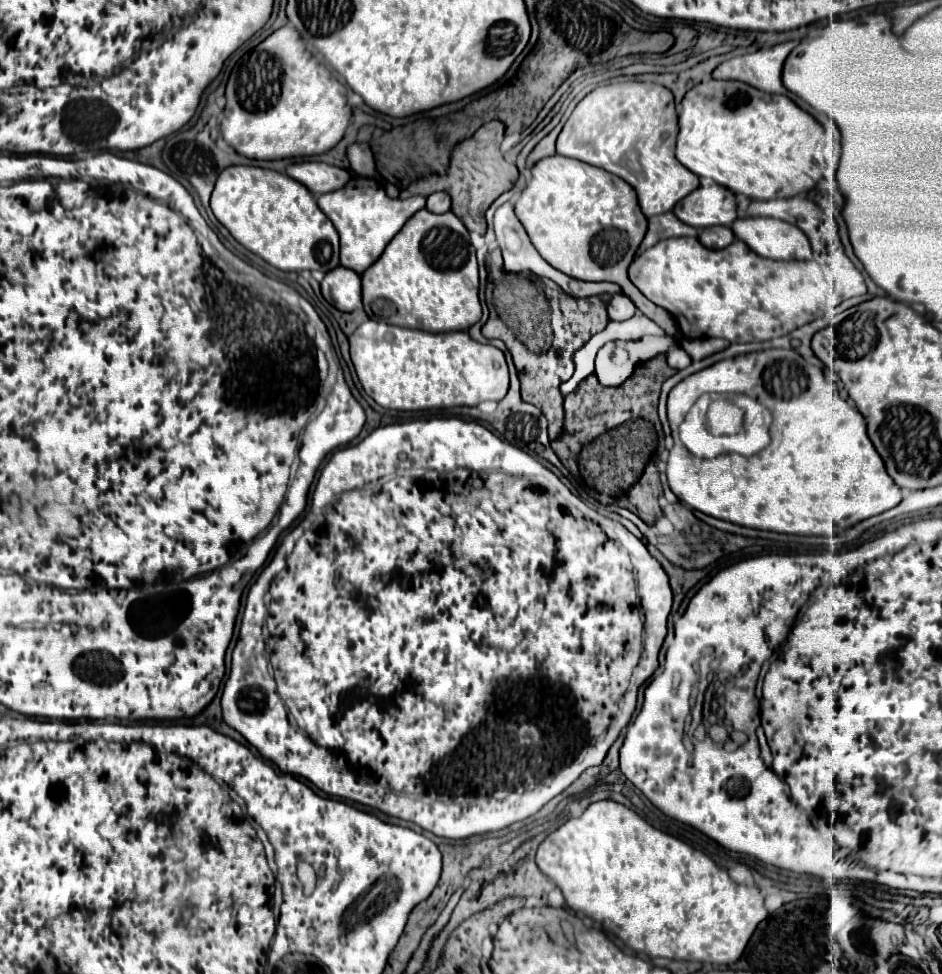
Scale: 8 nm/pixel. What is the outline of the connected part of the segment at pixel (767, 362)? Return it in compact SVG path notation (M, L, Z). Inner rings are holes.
M762 350L752 354L742 354L712 364L676 384L668 394L668 420L672 428L674 448L668 460L668 484L672 492L690 508L710 514L714 518L758 528L800 536L830 536L842 534L850 526L872 518L880 512L894 508L902 500L902 490L892 484L880 454L872 446L866 434L864 416L850 408L838 394L836 386L828 382L820 368L808 366L806 360L796 350ZM702 394L746 394L758 398L760 404L772 412L772 432L770 444L756 456L718 456L716 460L700 460L680 444L678 424L684 420L692 404Z

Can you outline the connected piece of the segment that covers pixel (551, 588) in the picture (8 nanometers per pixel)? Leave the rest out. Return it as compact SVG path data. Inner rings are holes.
M459 417L414 420L406 422L406 424L392 424L392 426L376 428L360 444L336 450L332 454L332 458L328 460L328 464L324 466L320 478L318 478L318 484L316 484L316 490L314 490L314 508L324 508L324 510L322 510L320 516L316 516L316 520L312 522L310 530L306 530L302 534L302 538L294 544L292 552L286 558L286 568L280 570L272 578L272 582L270 582L270 586L272 586L272 604L270 604L268 610L264 610L266 608L264 606L264 592L270 592L270 586L266 590L262 590L258 586L252 586L252 590L248 594L248 602L246 602L246 612L244 612L240 636L238 636L238 642L234 646L234 652L232 652L232 670L230 670L230 676L228 676L228 680L224 684L224 692L222 692L224 722L230 728L238 730L260 752L262 758L266 758L272 764L276 764L280 768L280 772L284 772L284 774L306 778L308 782L312 782L316 788L320 788L322 792L326 792L330 796L340 796L340 798L346 798L346 800L360 802L364 806L370 806L370 808L376 808L376 810L384 812L386 816L400 818L404 822L412 822L416 826L422 826L422 830L428 830L434 836L452 838L452 840L464 840L464 838L476 836L476 834L496 832L496 830L508 828L514 822L520 822L520 820L526 820L526 818L534 816L554 796L562 794L586 768L602 764L608 750L618 738L618 734L622 732L622 728L630 722L630 718L634 714L638 688L658 668L658 652L660 652L662 642L666 638L666 618L668 618L670 608L672 608L672 590L670 590L670 584L668 584L668 576L666 576L666 572L664 572L658 560L650 556L646 546L636 536L632 536L619 522L600 514L596 508L586 501L584 504L584 500L568 490L558 480L558 476L545 466L542 466L536 457L518 448L518 446L510 444L510 442L496 438L482 424L466 422L466 420L460 420ZM264 620L266 620L266 628L268 628L268 648L266 648L266 642L264 642L264 636L262 636L262 622ZM288 712L296 716L296 724L298 724L298 728L302 732L290 726Z

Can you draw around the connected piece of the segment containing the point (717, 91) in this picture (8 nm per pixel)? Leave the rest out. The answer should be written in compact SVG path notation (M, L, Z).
M706 78L704 82L700 82L698 86L694 86L682 100L682 112L680 112L680 134L678 134L678 144L676 144L676 158L688 168L692 170L696 176L704 176L704 178L712 178L716 184L732 190L734 194L744 194L750 200L772 200L772 198L792 198L798 196L800 192L808 192L812 190L820 180L822 180L822 170L818 166L818 162L812 156L812 148L816 148L820 144L820 140L826 136L824 134L824 126L814 120L808 112L804 112L802 108L798 108L790 98L786 96L778 96L778 94L766 94L760 92L744 82L734 82L734 80L714 80L714 78Z

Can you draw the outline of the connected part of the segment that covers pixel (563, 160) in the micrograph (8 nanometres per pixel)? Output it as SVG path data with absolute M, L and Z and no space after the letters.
M560 154L548 156L532 168L532 180L516 202L516 216L524 224L540 256L556 270L578 280L608 280L620 284L638 312L658 322L666 334L678 334L674 318L664 308L644 298L628 280L628 266L648 228L636 192L628 182L574 158Z

